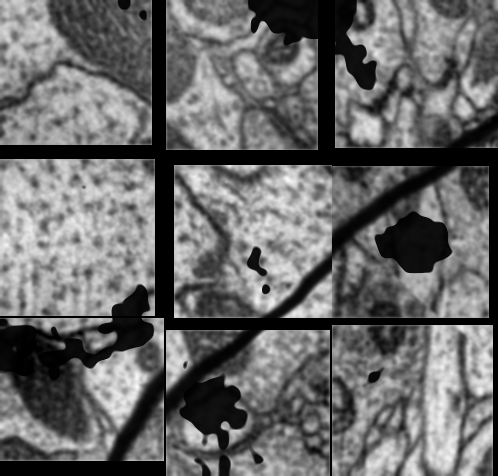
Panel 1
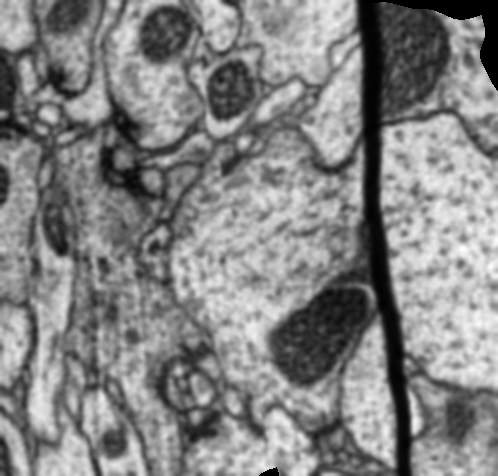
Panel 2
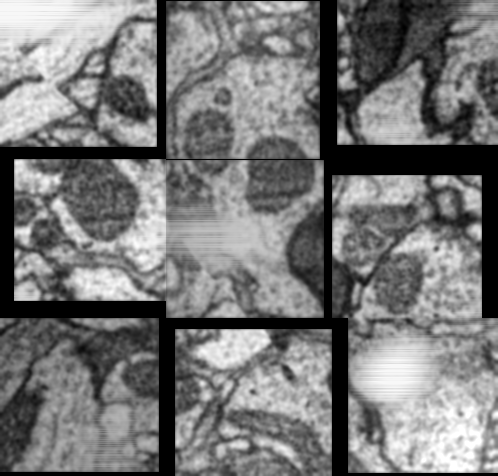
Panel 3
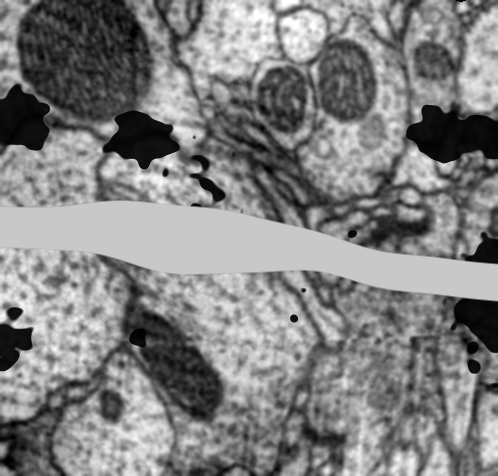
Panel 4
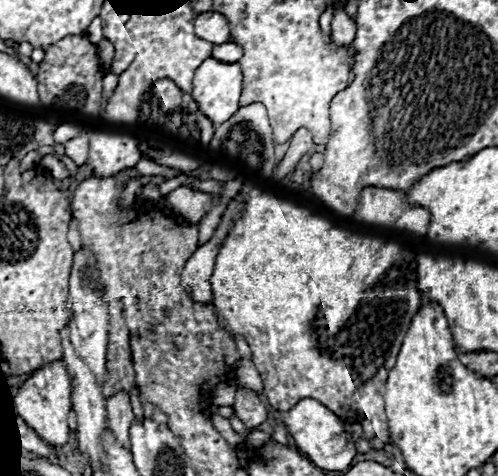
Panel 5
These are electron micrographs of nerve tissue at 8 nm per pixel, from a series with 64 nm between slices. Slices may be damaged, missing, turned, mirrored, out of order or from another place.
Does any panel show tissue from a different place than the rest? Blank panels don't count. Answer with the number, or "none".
3

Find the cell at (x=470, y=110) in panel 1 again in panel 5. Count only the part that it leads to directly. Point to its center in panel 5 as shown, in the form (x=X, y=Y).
(x=77, y=149)

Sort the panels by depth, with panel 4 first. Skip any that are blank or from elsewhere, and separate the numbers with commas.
4, 5, 2, 1

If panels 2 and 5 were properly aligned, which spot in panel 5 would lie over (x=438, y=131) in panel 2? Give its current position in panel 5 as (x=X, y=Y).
(x=482, y=170)

